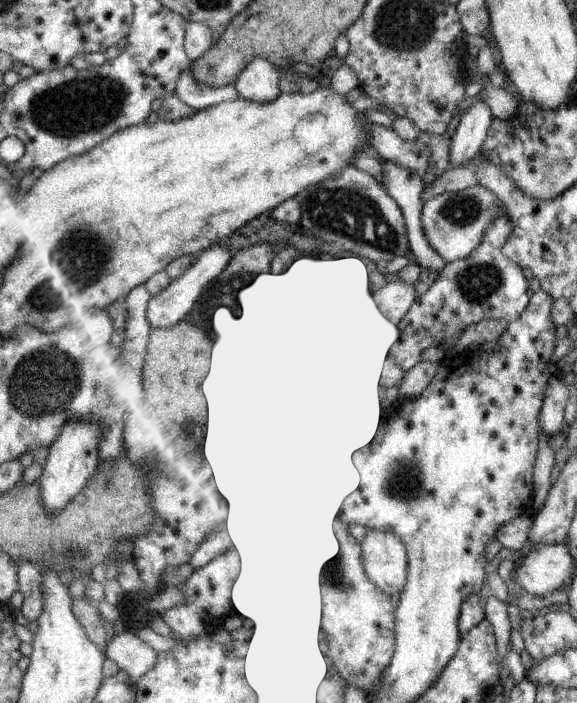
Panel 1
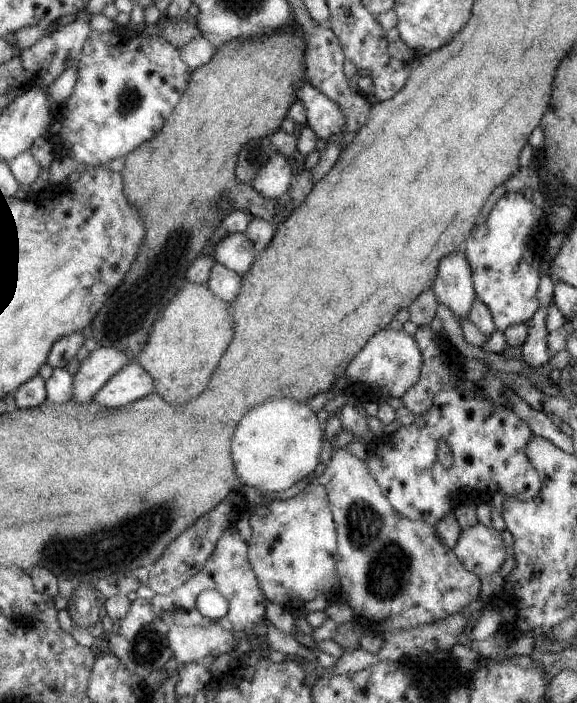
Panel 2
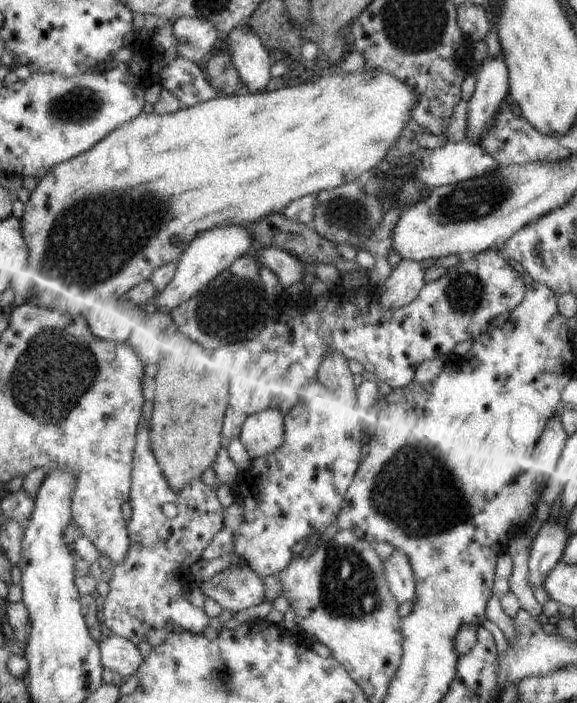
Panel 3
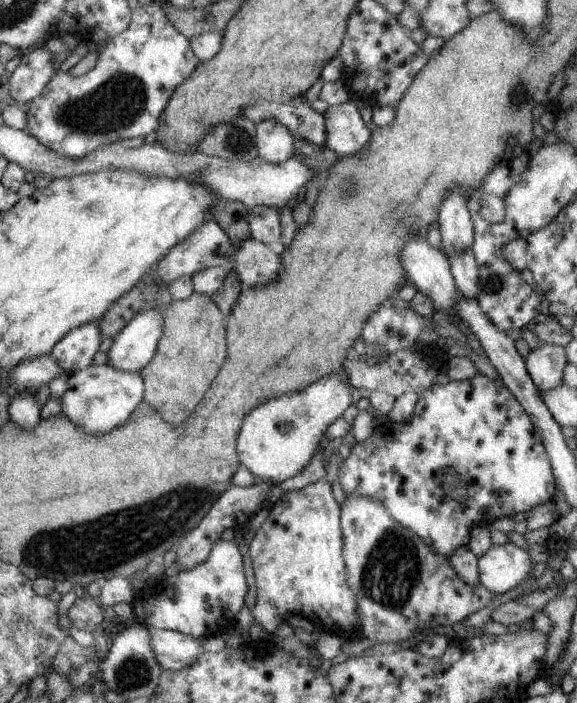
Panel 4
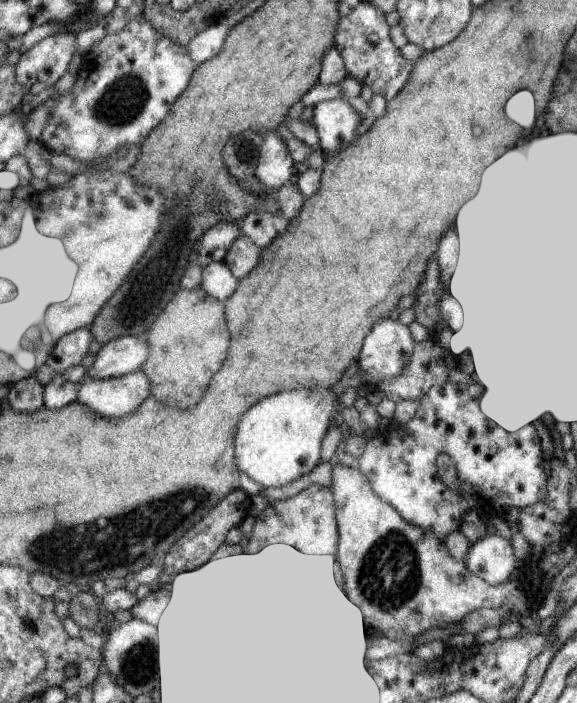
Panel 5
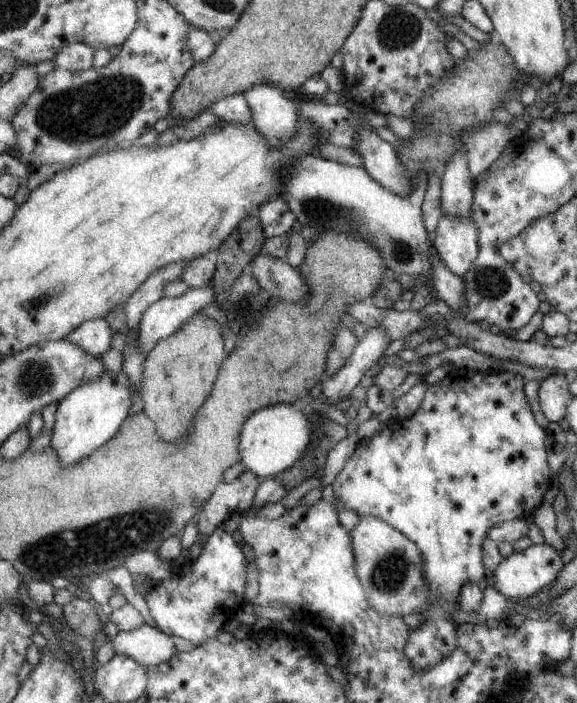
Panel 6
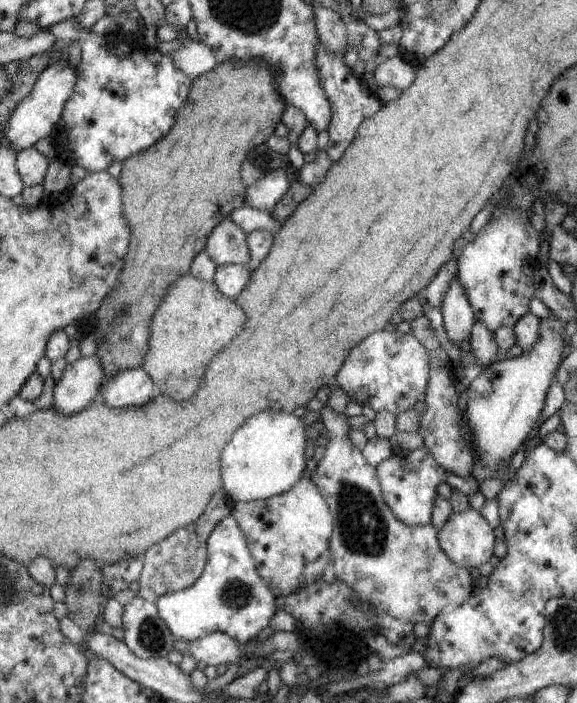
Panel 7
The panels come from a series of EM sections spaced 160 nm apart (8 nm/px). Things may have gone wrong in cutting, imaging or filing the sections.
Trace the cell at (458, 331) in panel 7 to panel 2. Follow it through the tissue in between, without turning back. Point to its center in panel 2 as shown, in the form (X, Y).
(453, 287)

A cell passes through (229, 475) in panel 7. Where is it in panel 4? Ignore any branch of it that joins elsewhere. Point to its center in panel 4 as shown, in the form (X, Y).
(275, 442)

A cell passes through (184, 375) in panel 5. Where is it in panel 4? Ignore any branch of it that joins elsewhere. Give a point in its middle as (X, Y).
(193, 348)

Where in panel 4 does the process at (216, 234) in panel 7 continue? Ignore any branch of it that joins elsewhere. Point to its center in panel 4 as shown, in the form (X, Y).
(255, 263)

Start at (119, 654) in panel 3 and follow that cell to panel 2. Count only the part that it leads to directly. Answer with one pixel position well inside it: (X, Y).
(191, 644)

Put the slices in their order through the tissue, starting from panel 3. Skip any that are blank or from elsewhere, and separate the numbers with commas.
3, 1, 6, 4, 5, 2, 7

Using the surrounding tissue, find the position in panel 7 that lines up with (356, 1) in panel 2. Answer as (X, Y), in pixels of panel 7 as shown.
(356, 1)

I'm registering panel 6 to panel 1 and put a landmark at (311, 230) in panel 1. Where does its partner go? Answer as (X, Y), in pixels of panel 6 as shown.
(314, 235)

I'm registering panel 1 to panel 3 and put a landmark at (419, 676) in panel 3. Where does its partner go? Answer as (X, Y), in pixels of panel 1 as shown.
(410, 669)

